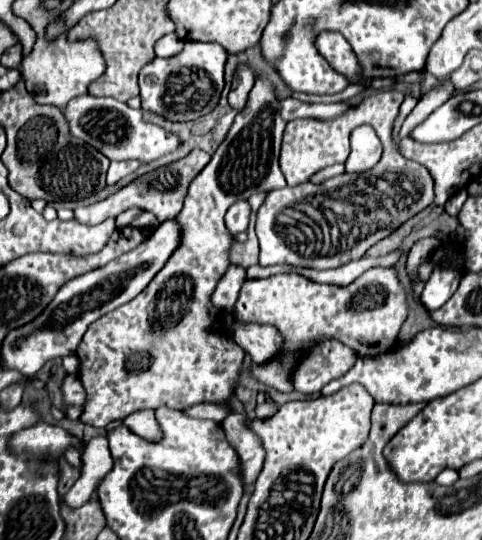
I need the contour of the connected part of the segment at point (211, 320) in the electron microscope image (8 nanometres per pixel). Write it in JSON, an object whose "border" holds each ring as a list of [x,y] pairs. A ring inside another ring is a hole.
{"border":[[[266,74],[256,76],[254,88],[248,96],[244,110],[240,110],[238,116],[234,118],[232,128],[228,130],[224,142],[218,146],[212,160],[190,182],[184,208],[176,216],[176,220],[182,224],[180,250],[172,254],[164,270],[156,274],[156,278],[136,296],[136,300],[130,300],[128,304],[92,322],[76,352],[82,362],[78,378],[88,392],[88,400],[84,406],[84,414],[80,416],[80,422],[90,424],[94,428],[104,428],[106,424],[114,420],[124,420],[128,414],[136,410],[144,410],[144,408],[156,410],[160,406],[168,406],[174,410],[188,410],[190,406],[202,404],[202,402],[228,406],[228,416],[222,420],[222,428],[226,432],[228,442],[238,450],[238,456],[242,460],[244,484],[256,482],[264,466],[266,452],[264,452],[262,440],[256,438],[256,434],[248,426],[250,424],[248,416],[234,412],[230,406],[230,398],[238,386],[238,378],[242,372],[244,350],[232,340],[230,332],[226,334],[224,330],[216,328],[216,324],[220,322],[222,310],[216,308],[210,298],[212,298],[212,292],[216,290],[216,284],[220,282],[220,278],[226,274],[230,266],[232,234],[224,226],[224,214],[228,206],[232,206],[232,202],[242,200],[242,198],[248,200],[256,192],[270,192],[270,190],[286,186],[284,174],[278,166],[284,126],[286,122],[280,116],[280,100],[276,98],[274,84],[270,82]]]}

